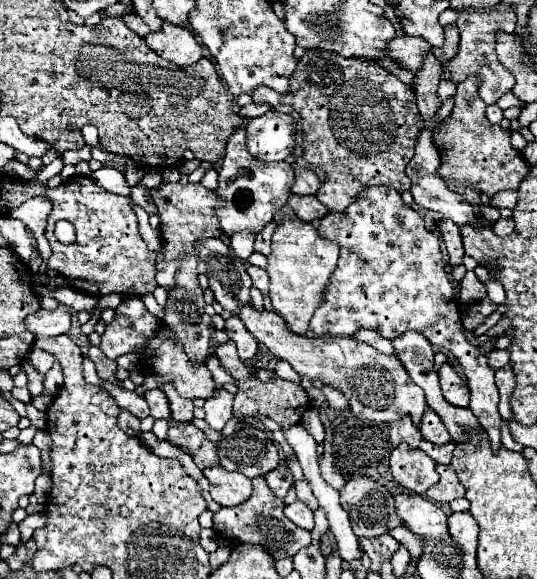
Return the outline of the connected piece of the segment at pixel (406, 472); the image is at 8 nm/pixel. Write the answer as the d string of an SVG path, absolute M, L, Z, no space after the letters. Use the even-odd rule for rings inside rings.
M400 444L392 450L390 472L400 486L416 494L424 494L440 478L436 462L426 452L412 450L408 444Z

